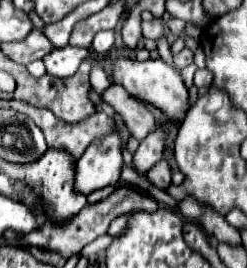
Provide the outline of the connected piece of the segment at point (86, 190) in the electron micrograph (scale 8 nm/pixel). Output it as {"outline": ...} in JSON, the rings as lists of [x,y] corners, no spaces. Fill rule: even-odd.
{"outline":[[[119,132],[105,136],[91,144],[77,162],[77,194],[91,194],[93,190],[115,186],[120,180],[124,164]]]}

